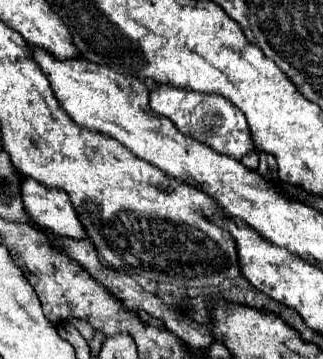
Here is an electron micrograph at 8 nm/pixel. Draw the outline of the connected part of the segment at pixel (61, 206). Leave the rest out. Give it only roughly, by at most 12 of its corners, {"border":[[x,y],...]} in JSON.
{"border":[[24,176],[26,212],[58,236],[86,238],[64,190]]}

